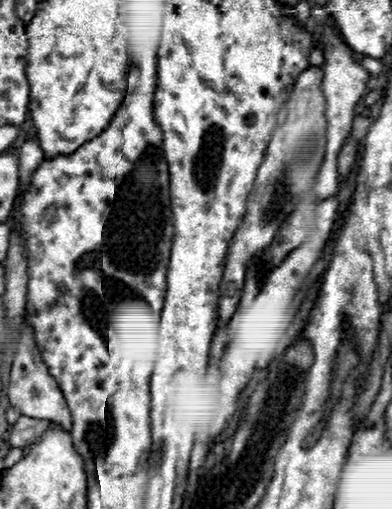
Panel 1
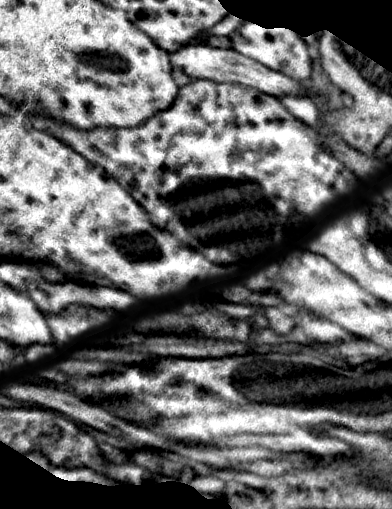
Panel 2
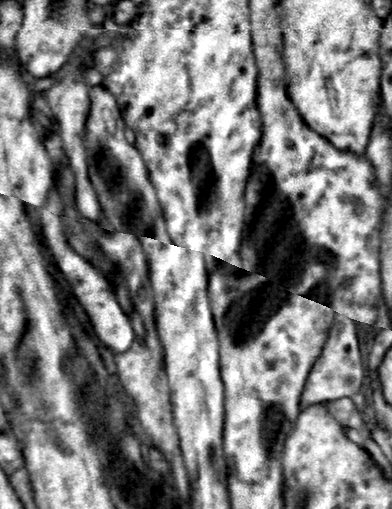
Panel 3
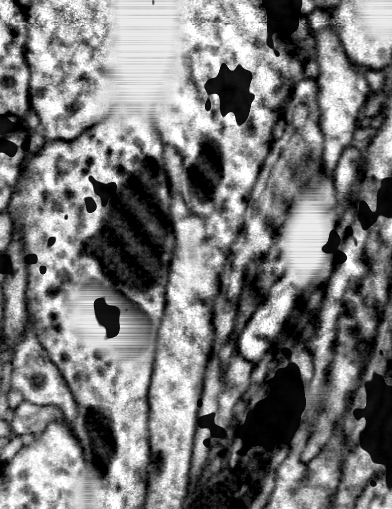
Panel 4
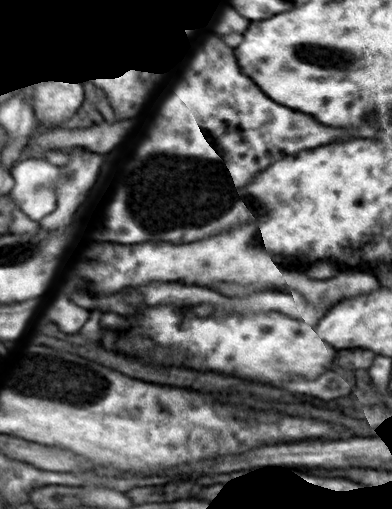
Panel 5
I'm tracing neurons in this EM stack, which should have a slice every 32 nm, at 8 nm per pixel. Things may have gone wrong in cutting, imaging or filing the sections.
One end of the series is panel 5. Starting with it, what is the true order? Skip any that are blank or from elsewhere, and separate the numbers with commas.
5, 2, 4, 1, 3

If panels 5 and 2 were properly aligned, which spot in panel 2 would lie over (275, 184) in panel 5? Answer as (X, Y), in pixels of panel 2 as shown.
(119, 213)

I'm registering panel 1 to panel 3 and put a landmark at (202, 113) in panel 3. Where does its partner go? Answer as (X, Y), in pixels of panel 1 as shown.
(210, 94)

